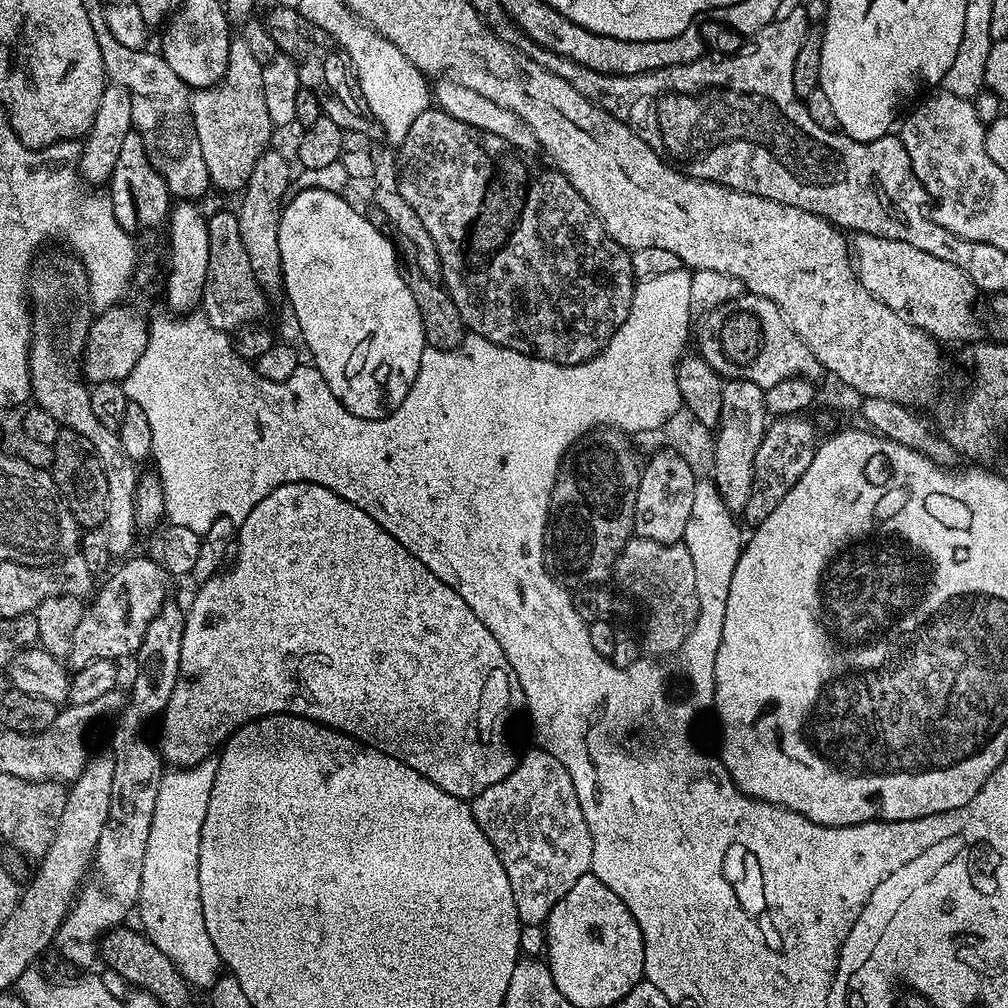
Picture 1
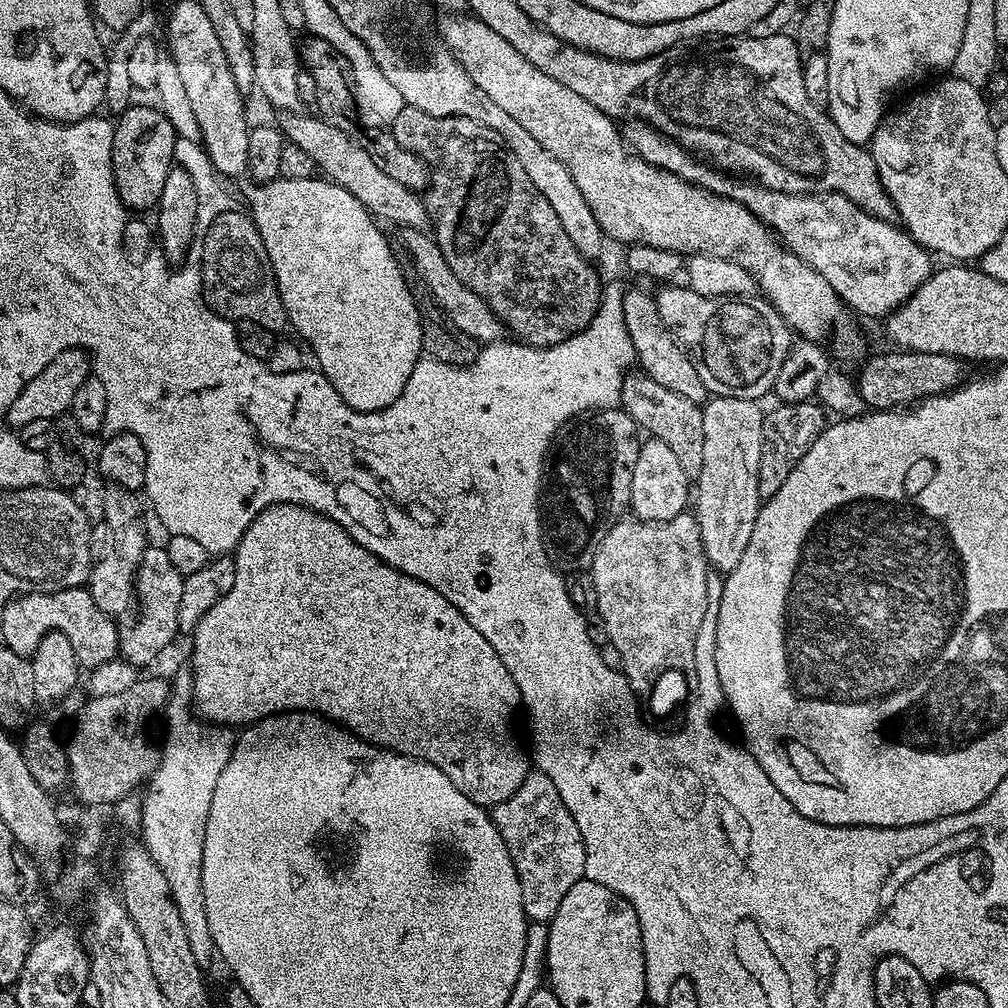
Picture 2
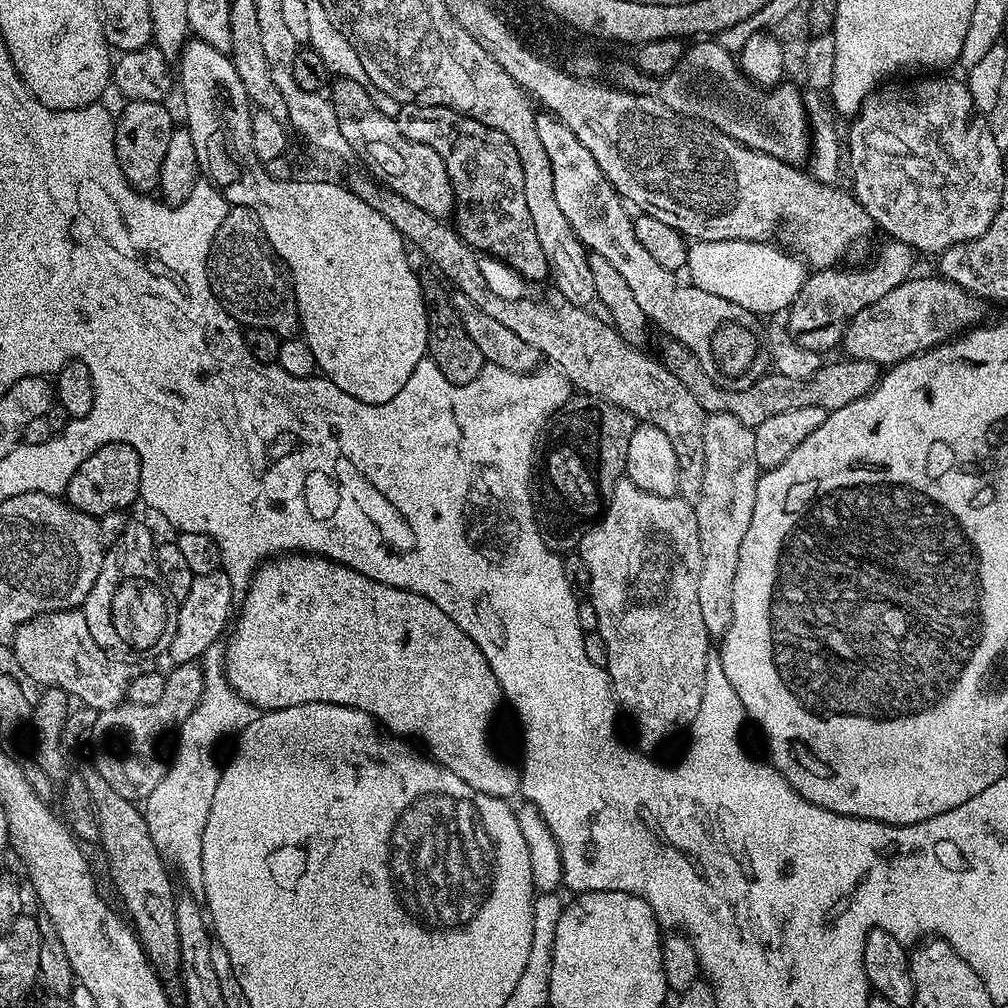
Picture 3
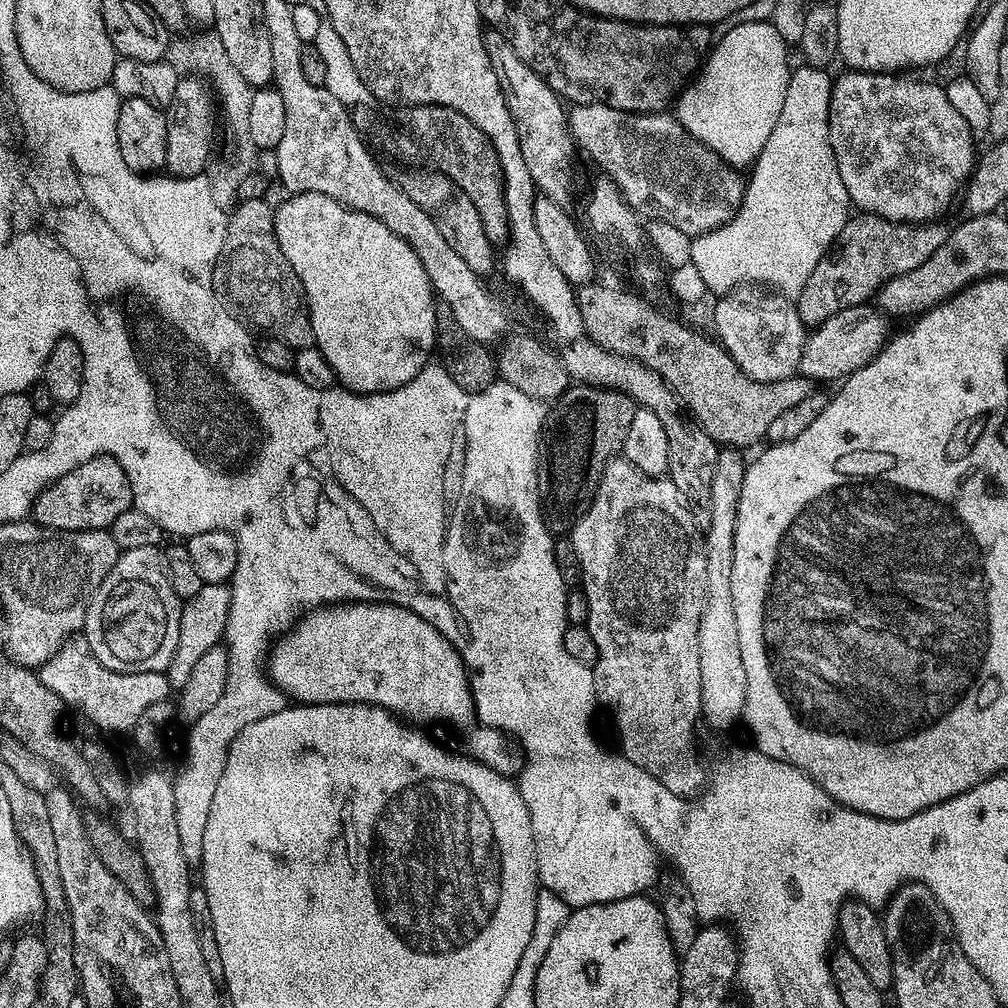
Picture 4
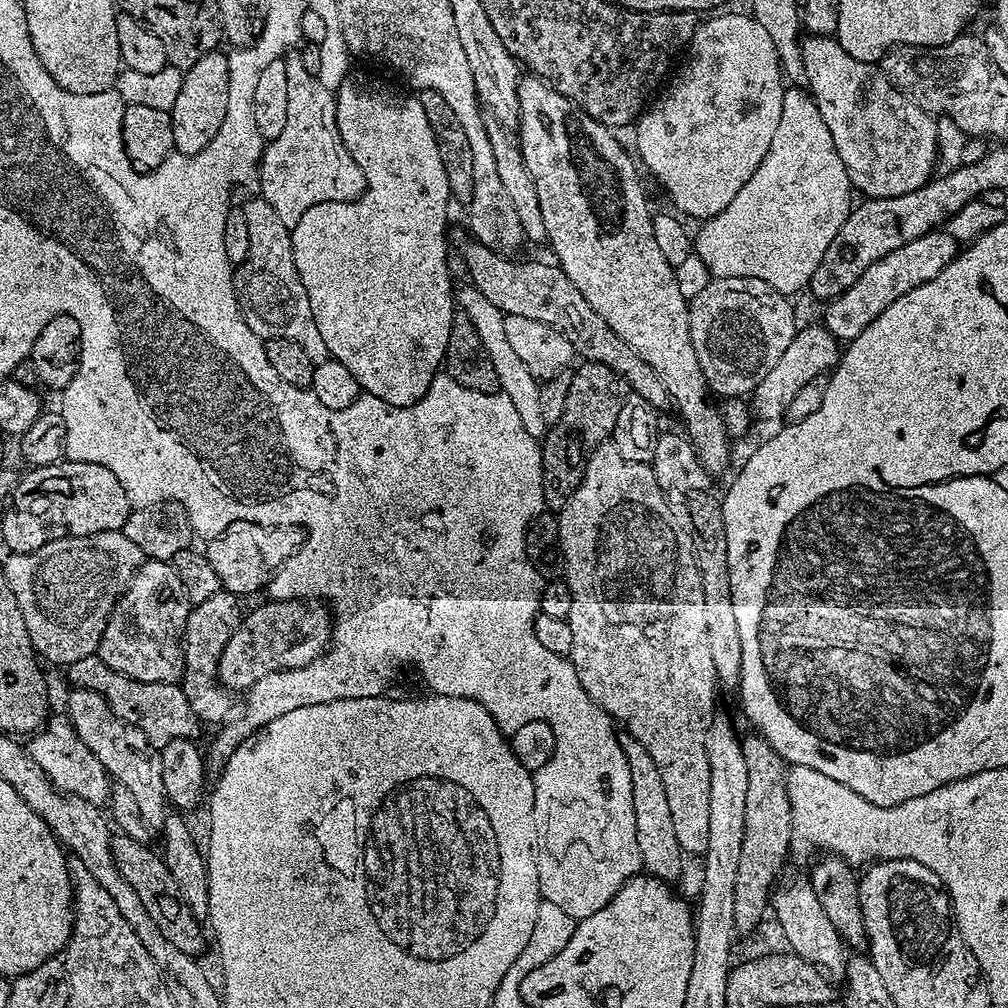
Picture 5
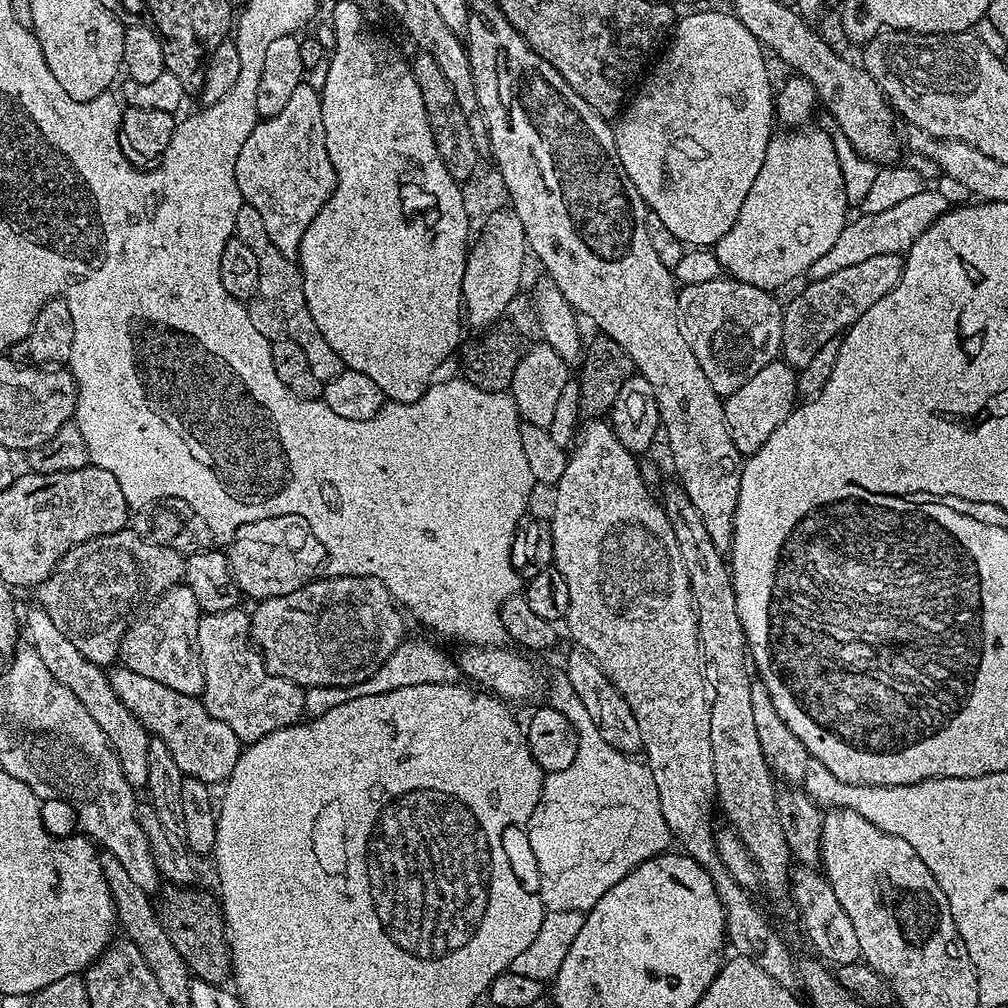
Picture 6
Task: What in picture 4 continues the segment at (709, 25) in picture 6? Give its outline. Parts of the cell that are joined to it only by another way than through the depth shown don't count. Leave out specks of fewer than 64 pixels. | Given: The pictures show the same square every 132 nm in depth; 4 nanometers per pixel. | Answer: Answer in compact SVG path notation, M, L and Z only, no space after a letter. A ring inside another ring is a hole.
M767 19L735 24L713 43L694 79L679 93L674 115L692 139L705 144L725 165L744 170L756 163L774 122L778 122L778 114L782 114L790 48Z

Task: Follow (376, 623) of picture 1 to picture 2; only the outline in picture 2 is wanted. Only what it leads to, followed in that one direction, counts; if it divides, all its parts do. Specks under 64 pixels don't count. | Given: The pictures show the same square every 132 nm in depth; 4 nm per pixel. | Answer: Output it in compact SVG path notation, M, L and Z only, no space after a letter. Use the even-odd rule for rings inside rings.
M275 504L262 510L262 514L250 522L246 534L242 534L234 559L234 586L230 586L230 590L226 590L226 594L218 598L210 610L206 610L206 614L202 614L202 622L198 622L196 631L190 636L192 694L195 707L205 721L216 726L247 726L268 716L315 712L347 728L352 735L367 744L387 748L389 752L397 752L415 760L425 760L430 762L430 766L438 766L438 770L442 770L442 774L446 774L446 778L450 778L450 782L454 782L454 786L458 786L458 790L462 790L462 794L466 794L466 798L476 804L501 804L510 798L510 794L514 794L514 790L518 790L518 786L522 786L530 771L530 760L525 749L523 752L512 741L512 715L516 707L519 709L522 704L518 686L514 678L510 678L510 670L502 666L502 658L498 658L494 646L490 646L490 642L486 642L486 638L482 638L474 626L470 626L465 616L450 602L446 602L442 594L438 594L438 590L426 586L426 582L418 578L402 574L397 568L391 568L386 561L379 560L370 554L370 550L350 538L347 530L338 526L338 522L301 504Z

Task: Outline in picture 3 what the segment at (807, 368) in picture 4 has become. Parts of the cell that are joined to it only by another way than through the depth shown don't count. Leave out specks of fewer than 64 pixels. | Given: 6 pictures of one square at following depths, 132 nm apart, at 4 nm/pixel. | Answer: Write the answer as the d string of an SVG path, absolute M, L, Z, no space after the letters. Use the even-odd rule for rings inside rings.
M918 276L902 282L902 286L894 286L886 298L878 298L874 306L854 314L844 331L842 349L845 357L891 366L921 352L929 352L983 321L980 319L986 304L979 296L971 296L943 278Z

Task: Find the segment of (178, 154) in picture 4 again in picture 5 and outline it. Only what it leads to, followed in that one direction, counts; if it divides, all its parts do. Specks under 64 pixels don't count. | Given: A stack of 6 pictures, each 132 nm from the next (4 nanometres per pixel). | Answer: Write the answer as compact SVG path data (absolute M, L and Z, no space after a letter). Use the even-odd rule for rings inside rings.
M217 50L202 54L194 66L183 69L182 91L172 107L172 129L174 130L174 149L179 155L198 154L218 134L222 118L226 118L226 101L229 97L229 67L227 55Z

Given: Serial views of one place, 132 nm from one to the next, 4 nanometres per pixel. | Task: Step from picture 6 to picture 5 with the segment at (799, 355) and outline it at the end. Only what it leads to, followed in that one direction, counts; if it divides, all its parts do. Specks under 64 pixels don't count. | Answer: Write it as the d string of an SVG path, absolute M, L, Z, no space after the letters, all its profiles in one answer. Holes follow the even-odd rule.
M945 230L927 232L922 238L914 238L914 242L906 242L906 246L898 246L898 250L866 266L866 272L854 282L854 286L850 286L850 290L827 301L825 308L828 309L822 317L824 327L841 342L858 338L858 334L862 334L862 330L866 330L866 326L870 326L890 302L898 302L898 298L910 290L938 278L938 274L942 274L944 267L956 257L957 251L958 241Z

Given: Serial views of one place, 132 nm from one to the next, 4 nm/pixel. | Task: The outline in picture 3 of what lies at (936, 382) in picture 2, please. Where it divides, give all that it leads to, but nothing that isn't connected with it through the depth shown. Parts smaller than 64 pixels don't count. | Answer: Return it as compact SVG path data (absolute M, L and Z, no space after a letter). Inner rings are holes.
M664 338L661 341L659 359L687 386L690 394L698 398L705 413L734 414L738 422L750 426L753 430L762 422L766 422L766 418L774 418L774 414L783 414L785 410L802 410L802 406L818 406L830 413L842 406L850 406L850 402L858 402L858 398L870 394L870 390L882 375L881 365L869 360L839 358L840 360L834 361L833 364L825 363L812 377L793 379L773 371L771 374L761 376L758 382L754 382L746 390L735 392L710 382L702 366L698 366L698 360L690 354L690 350L686 350L686 346L682 346L682 342L671 338Z

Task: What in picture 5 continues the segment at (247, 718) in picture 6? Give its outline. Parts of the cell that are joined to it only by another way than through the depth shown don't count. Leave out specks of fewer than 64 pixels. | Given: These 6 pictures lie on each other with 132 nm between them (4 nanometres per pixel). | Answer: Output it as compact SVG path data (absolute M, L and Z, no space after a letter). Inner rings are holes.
M221 590L206 598L206 602L195 605L189 611L188 621L184 627L184 679L182 687L186 694L186 702L190 702L190 710L194 710L197 721L220 726L233 715L233 693L223 687L218 678L218 666L222 658L222 650L226 650L226 642L240 625L242 611L241 601L233 592Z

